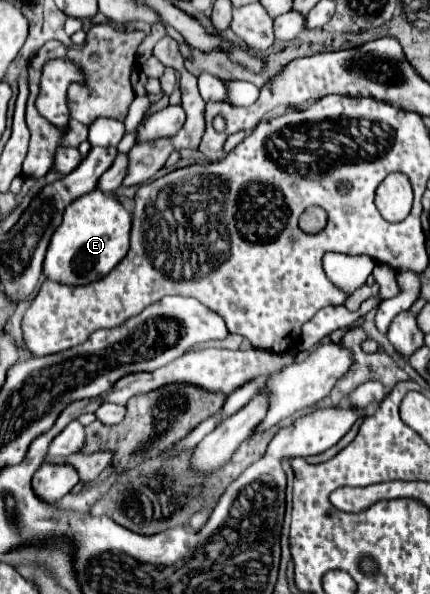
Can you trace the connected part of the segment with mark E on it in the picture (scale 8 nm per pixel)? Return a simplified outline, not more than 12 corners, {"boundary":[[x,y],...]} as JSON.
{"boundary":[[93,190],[71,202],[45,278],[83,286],[129,250],[131,214]]}

